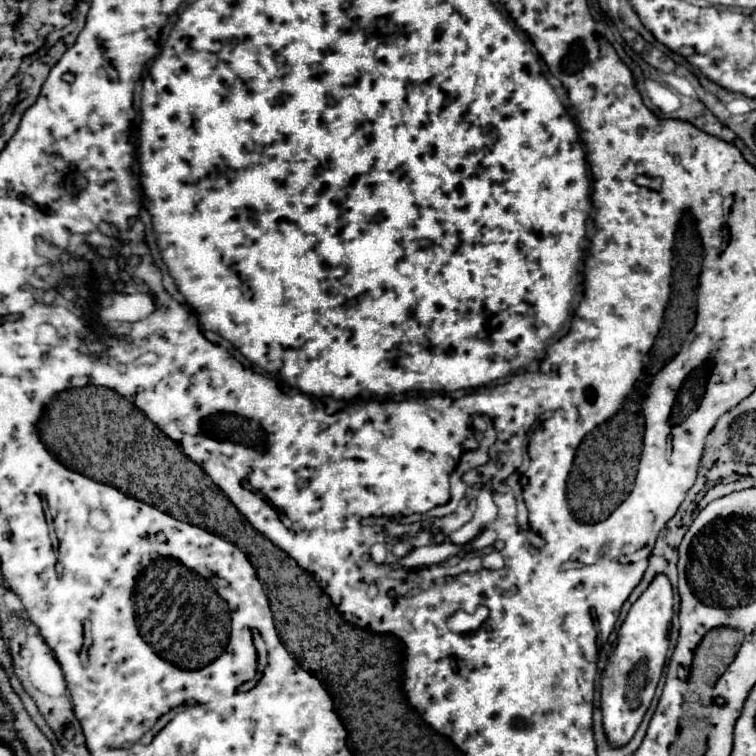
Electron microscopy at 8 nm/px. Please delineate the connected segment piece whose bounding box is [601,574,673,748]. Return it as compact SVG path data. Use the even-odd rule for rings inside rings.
M659 574L651 586L631 606L625 622L617 632L617 646L601 678L601 714L605 736L611 746L625 746L637 732L649 704L655 696L657 682L663 674L665 654L669 648L669 626L673 618L673 590L667 576Z

